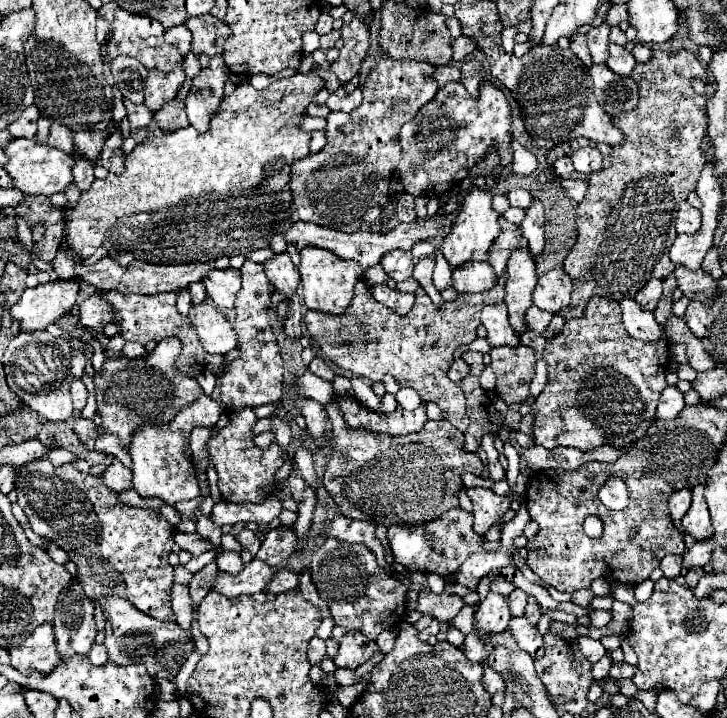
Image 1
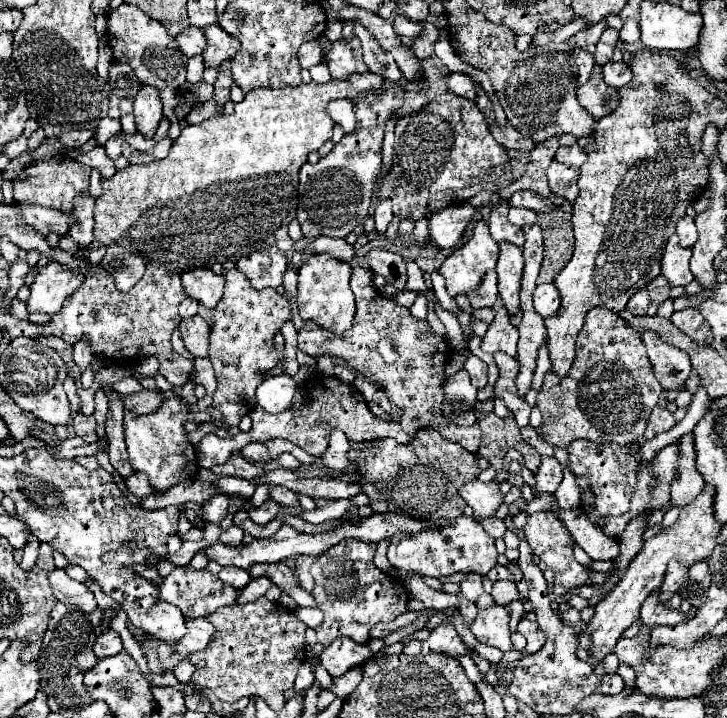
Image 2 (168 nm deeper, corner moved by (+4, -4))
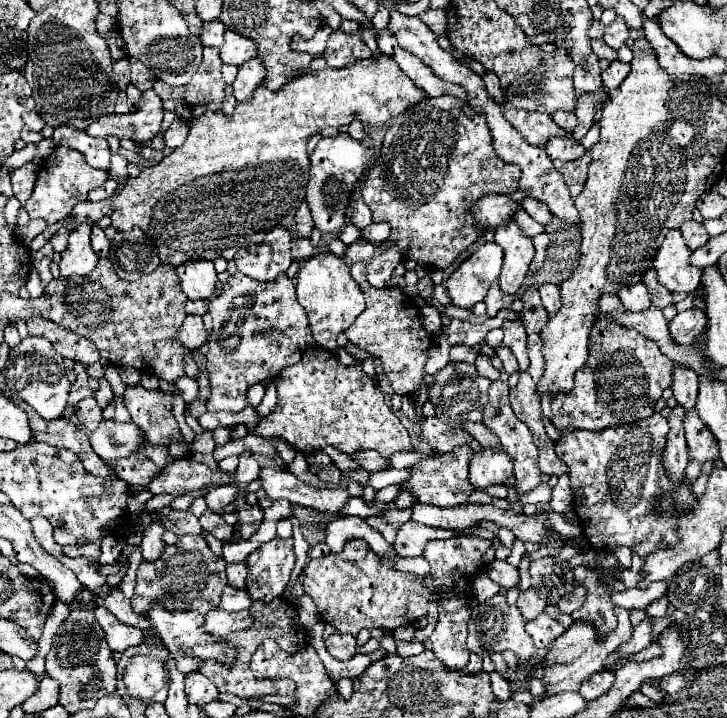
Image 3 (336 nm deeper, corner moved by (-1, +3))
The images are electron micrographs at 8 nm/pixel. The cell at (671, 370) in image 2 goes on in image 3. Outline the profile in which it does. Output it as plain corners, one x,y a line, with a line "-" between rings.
675,367
673,369
673,397
683,409
693,409
699,393
697,373
689,367

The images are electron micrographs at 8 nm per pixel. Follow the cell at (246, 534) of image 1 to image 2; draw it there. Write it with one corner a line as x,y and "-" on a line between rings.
232,526
220,534
220,542
226,546
238,546
238,544
242,544
242,538
244,538
244,532
238,526

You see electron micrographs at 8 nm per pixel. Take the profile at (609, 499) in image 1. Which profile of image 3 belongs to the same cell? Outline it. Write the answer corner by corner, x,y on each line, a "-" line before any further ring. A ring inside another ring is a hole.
653,413
643,421
635,421
631,425
619,425
601,431
573,431
565,433
557,445
555,453
561,461
565,461
571,469
571,493
573,493
573,511
583,527
585,541
597,551
615,551
617,547
629,547
639,557
647,557
657,551
659,545
673,547
679,543
677,535
677,517
695,507
697,497
693,495
691,485
679,483
673,487
673,481
667,479
667,469
663,467
663,449
667,441
669,423
661,413
-
663,497
671,497
671,509
667,513
659,513
659,501

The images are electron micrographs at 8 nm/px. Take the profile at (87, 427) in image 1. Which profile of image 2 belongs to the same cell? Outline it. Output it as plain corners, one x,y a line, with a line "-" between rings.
76,414
72,418
72,428
76,432
76,436
80,436
84,442
92,444
96,442
96,420
94,416
86,416
86,414

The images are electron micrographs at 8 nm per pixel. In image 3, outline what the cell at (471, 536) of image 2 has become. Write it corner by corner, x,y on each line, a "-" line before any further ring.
407,521
397,529
397,539
393,547
401,557
421,557
427,541
449,539
449,537
459,537
459,533
449,529
437,529
437,527
431,529
427,525
415,525
415,521

